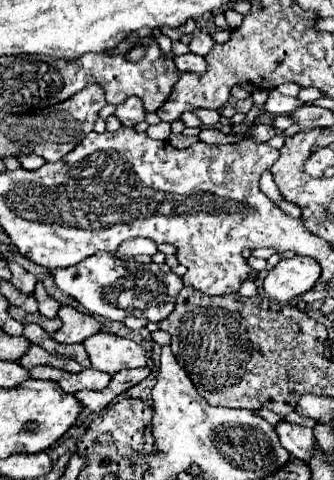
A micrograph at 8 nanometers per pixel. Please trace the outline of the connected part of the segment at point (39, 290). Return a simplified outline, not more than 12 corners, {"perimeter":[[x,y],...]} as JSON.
{"perimeter":[[42,282],[36,284],[34,296],[40,314],[56,318],[60,302],[46,294]]}

